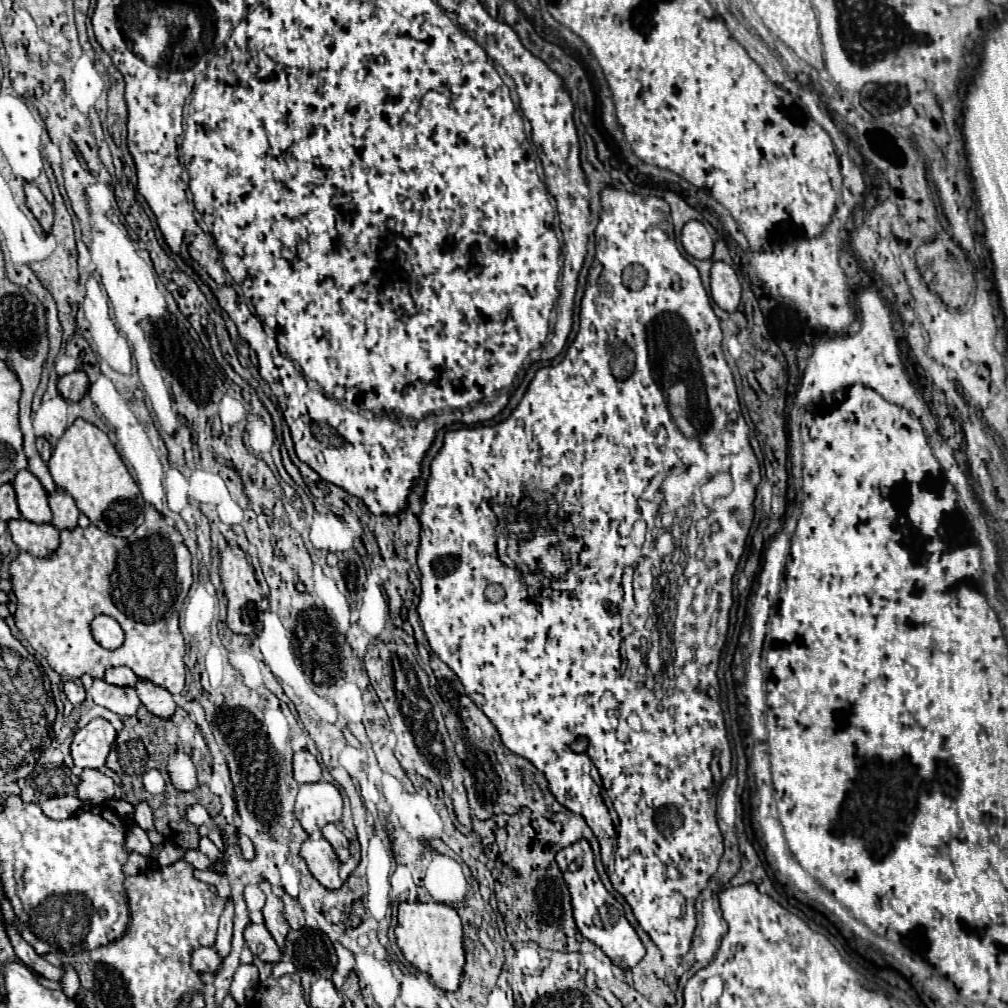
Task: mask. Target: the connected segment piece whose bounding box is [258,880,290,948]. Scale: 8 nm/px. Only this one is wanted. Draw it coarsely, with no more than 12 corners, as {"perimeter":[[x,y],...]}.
{"perimeter":[[268,880],[258,886],[266,894],[264,922],[276,944],[284,948],[290,926],[284,904]]}

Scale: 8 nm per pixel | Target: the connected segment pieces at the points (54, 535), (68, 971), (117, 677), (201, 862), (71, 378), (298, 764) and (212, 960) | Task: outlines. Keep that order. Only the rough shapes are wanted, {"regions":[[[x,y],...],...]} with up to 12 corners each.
{"regions":[[[8,522],[14,544],[36,558],[58,550],[52,524]],[[62,964],[62,992],[74,998],[81,987],[78,974],[70,964]],[[108,668],[104,680],[114,686],[136,686],[130,668]],[[186,850],[184,860],[196,870],[212,870],[200,850]],[[82,370],[60,376],[58,392],[72,402],[90,388]],[[308,750],[294,754],[298,784],[322,780],[322,768]],[[198,948],[192,954],[196,972],[216,972],[220,956],[214,948]]]}

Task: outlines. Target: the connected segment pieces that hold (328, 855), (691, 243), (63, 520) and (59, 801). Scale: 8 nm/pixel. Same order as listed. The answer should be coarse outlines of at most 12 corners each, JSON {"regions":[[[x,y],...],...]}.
{"regions":[[[324,836],[300,848],[314,878],[328,890],[344,884],[342,864]],[[698,220],[682,228],[682,246],[690,256],[710,258],[714,244]],[[60,490],[50,494],[52,524],[58,530],[78,526],[74,498]],[[76,796],[48,798],[40,808],[48,818],[64,820],[82,808]]]}

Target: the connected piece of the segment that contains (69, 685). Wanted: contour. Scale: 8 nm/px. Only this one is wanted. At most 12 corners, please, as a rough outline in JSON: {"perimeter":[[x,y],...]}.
{"perimeter":[[72,680],[64,684],[68,700],[74,706],[86,698],[84,686]]}

